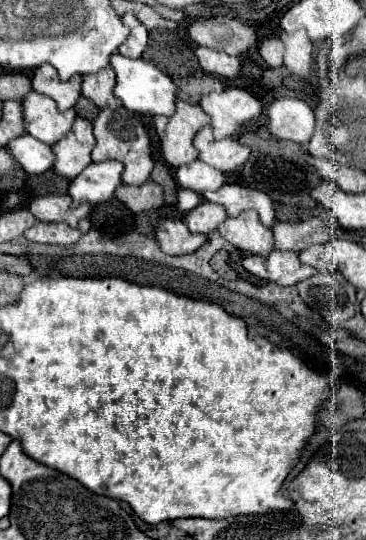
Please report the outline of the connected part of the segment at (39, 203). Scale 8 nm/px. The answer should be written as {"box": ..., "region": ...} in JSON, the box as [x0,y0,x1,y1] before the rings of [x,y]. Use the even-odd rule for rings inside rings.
{"box":[30,195,92,227],"region":[[[48,195],[48,197],[36,197],[30,203],[30,211],[38,221],[46,221],[46,223],[64,221],[70,227],[78,227],[78,221],[90,215],[92,205],[86,203],[80,207],[72,207],[68,195]]]}

